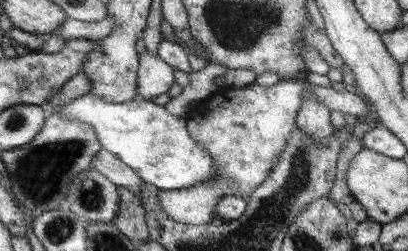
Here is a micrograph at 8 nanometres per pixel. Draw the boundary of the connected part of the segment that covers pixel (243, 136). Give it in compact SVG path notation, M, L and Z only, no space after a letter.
M298 77L279 79L276 85L270 87L262 87L255 82L241 88L224 87L194 107L186 117L190 136L210 152L215 169L219 171L210 184L160 191L158 199L168 217L185 225L208 224L216 211L217 201L221 201L222 197L235 195L247 198L260 188L281 159L282 152L289 147L289 139L297 127L298 112L306 101L306 94L324 102L330 111L350 113L361 121L370 118L370 101L366 97L352 91L341 92L330 86L314 85Z

